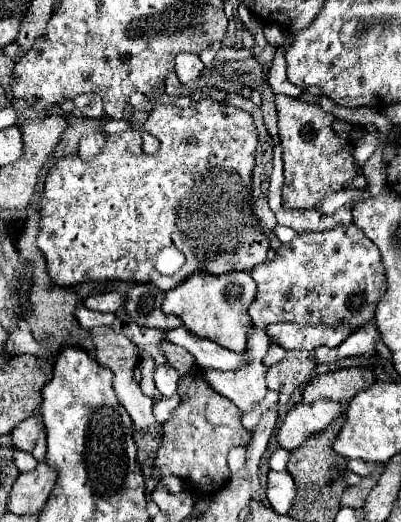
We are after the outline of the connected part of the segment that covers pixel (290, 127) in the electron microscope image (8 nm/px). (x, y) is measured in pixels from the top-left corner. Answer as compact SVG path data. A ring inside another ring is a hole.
M276 95L278 129L284 151L282 201L290 209L316 209L324 195L346 189L360 167L352 155L354 145L348 137L332 129L334 115L316 103L304 103L286 95Z

